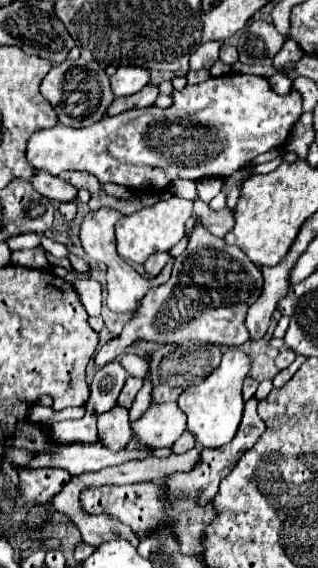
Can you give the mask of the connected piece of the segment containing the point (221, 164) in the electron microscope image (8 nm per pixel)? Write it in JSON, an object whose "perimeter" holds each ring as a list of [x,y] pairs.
{"perimeter":[[[226,74],[220,78],[210,78],[202,84],[186,84],[182,90],[172,92],[174,104],[166,110],[158,106],[128,110],[118,116],[106,116],[94,126],[88,128],[68,128],[56,124],[34,132],[26,146],[26,158],[34,168],[48,170],[58,176],[66,170],[80,170],[94,174],[102,184],[114,182],[128,186],[130,190],[164,190],[172,180],[200,180],[204,176],[226,178],[238,172],[246,162],[258,154],[268,152],[270,148],[282,148],[288,142],[288,136],[302,116],[302,96],[292,88],[288,96],[278,96],[266,78],[250,74]]]}

